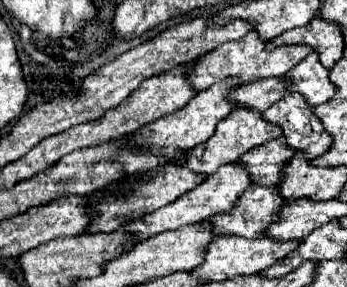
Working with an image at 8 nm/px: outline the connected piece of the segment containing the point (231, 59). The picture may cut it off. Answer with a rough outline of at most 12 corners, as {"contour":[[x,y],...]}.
{"contour":[[255,30],[205,54],[191,70],[197,90],[283,76],[313,52],[267,48]]}

